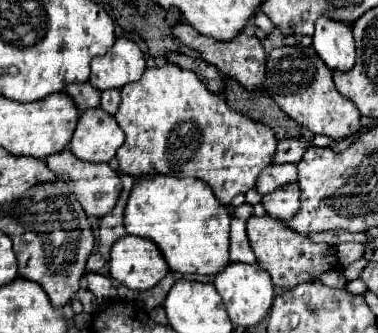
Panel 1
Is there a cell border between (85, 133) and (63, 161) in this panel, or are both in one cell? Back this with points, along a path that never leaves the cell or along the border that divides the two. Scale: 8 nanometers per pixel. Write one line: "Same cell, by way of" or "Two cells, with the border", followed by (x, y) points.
Two cells, with the border (68, 148), (74, 156), (84, 160), (84, 162), (94, 164), (108, 163)

